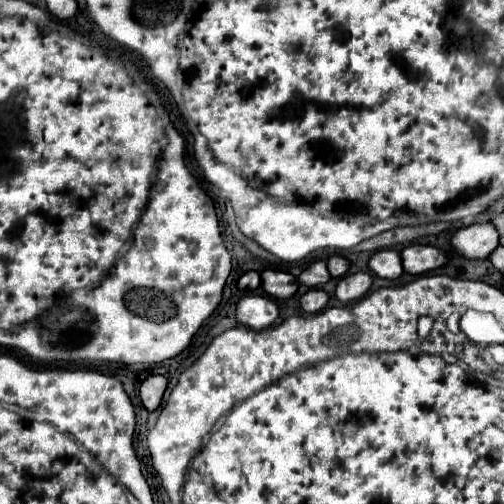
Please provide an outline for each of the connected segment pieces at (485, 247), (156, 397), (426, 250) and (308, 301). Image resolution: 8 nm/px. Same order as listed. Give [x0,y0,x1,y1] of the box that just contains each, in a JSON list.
[[451,222,499,260],[141,376,167,412],[401,244,447,274],[301,288,329,314]]

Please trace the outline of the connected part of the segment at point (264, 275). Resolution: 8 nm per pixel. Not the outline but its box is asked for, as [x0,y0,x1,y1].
[261,270,297,298]

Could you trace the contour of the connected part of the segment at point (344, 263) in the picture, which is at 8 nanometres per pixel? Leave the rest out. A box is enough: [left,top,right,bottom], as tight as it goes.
[327,256,349,278]

